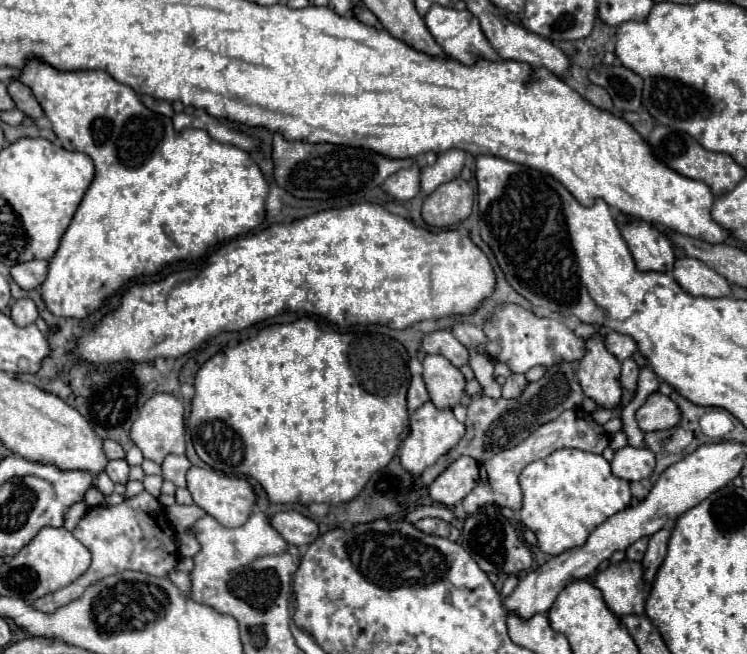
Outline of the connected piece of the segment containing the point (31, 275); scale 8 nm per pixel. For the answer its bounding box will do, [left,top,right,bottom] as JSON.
[11,259,49,289]

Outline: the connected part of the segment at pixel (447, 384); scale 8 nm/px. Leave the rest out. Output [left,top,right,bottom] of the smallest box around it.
[423,355,465,409]

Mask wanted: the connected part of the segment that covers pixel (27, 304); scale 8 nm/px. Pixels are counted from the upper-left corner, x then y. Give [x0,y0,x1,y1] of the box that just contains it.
[11,297,39,327]

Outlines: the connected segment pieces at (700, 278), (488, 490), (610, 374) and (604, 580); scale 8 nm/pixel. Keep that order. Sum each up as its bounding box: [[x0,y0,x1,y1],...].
[[673,257,731,297],[463,409,609,515],[577,329,621,409],[593,559,651,617]]

